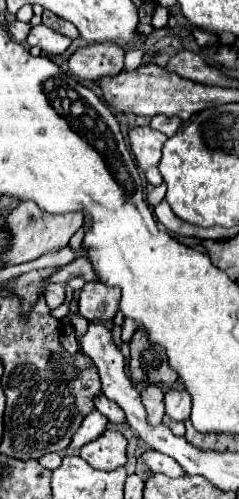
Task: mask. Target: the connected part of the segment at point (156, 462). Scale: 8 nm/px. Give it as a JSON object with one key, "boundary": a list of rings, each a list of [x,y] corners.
{"boundary":[[[147,451],[143,453],[143,461],[147,463],[147,467],[151,469],[151,473],[163,473],[167,477],[183,477],[187,475],[183,467],[177,465],[175,459],[163,455],[163,453],[157,453],[157,451]]]}

